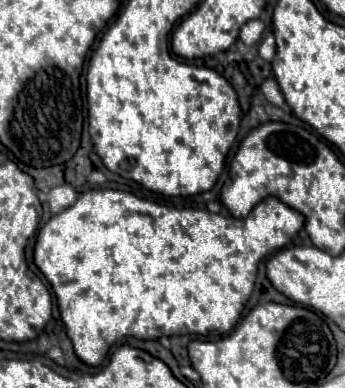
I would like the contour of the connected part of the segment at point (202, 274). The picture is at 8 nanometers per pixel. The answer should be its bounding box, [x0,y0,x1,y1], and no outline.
[34,190,304,366]

